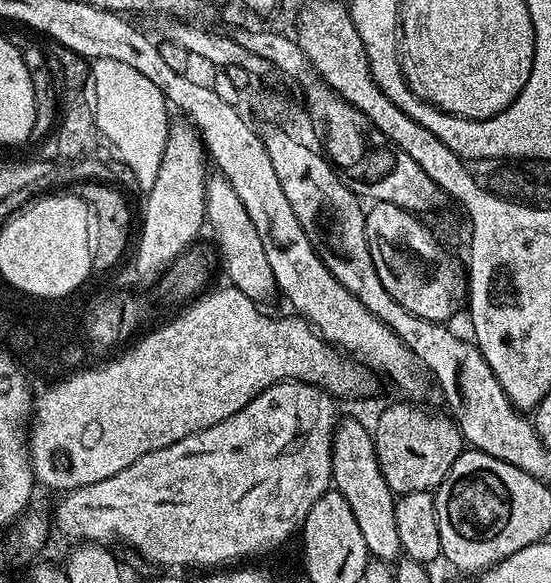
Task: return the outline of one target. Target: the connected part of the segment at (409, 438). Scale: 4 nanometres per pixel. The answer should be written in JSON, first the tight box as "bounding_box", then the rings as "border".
{"bounding_box":[372,401,463,497],"border":[[[400,401],[385,407],[372,428],[373,444],[383,481],[400,497],[407,493],[432,492],[447,477],[463,450],[461,430],[448,414],[436,415],[416,402]]]}

